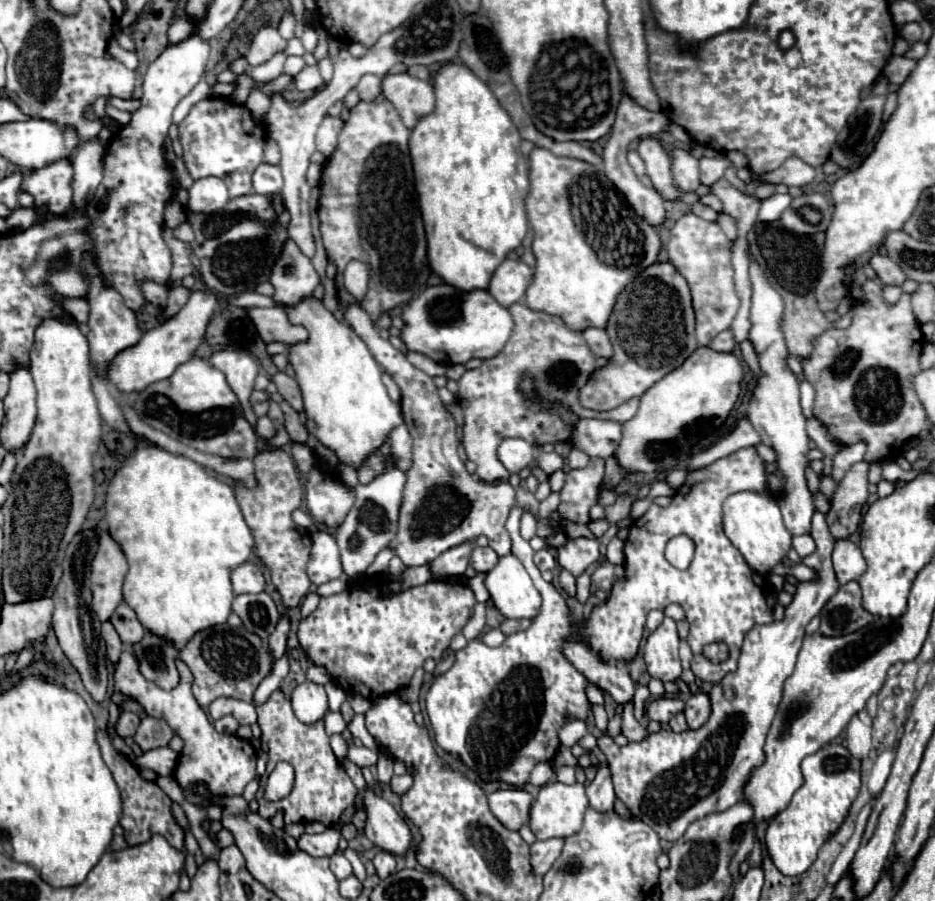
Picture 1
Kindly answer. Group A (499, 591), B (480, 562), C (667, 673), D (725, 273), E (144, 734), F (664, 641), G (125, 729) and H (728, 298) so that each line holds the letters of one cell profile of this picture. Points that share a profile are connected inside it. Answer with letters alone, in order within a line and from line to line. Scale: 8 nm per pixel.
A
B
C F
D H
E
G

